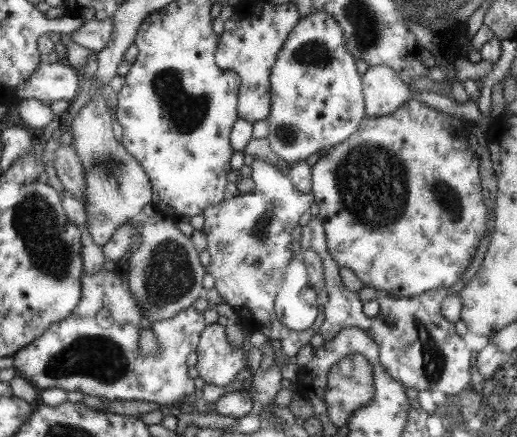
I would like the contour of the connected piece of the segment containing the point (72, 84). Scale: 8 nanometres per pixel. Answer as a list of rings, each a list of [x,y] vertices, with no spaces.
[[[44,56],[32,77],[17,86],[17,98],[35,98],[49,106],[57,100],[71,102],[79,92],[78,72],[59,62],[50,64]]]

